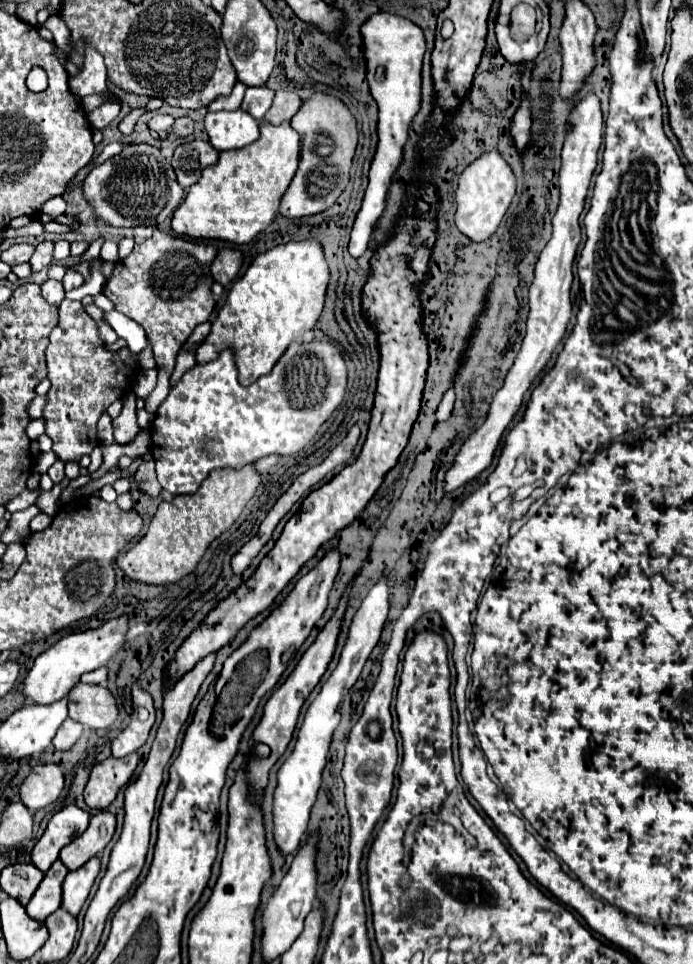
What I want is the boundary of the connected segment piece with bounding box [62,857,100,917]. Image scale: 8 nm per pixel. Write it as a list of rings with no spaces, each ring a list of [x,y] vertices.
[[[92,857],[80,869],[70,871],[66,875],[64,885],[62,885],[62,909],[72,913],[74,917],[80,913],[98,871],[100,871],[100,859]]]

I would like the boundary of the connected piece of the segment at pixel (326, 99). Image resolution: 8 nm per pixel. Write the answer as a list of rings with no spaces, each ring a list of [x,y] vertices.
[[[314,93],[302,103],[298,113],[290,119],[292,127],[302,135],[300,141],[300,165],[280,201],[280,215],[306,217],[326,211],[336,203],[340,193],[350,181],[352,157],[358,145],[356,119],[348,107],[330,93]]]

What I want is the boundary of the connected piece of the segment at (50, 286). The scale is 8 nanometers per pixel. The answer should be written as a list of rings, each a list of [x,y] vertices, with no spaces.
[[[48,279],[42,283],[42,297],[48,301],[48,303],[54,303],[54,305],[60,305],[60,301],[64,299],[64,287],[60,281],[54,281],[54,279]]]

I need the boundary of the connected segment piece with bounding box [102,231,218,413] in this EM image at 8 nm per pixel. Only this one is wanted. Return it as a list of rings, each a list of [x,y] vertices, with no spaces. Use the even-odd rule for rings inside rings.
[[[154,231],[150,239],[146,239],[142,245],[136,245],[126,259],[116,263],[114,275],[102,289],[102,293],[114,303],[116,311],[142,325],[152,341],[158,365],[158,385],[146,399],[148,413],[154,413],[164,401],[164,395],[170,391],[170,377],[174,373],[178,351],[188,341],[194,327],[202,321],[208,321],[216,307],[212,297],[214,279],[210,273],[216,253],[218,251],[212,245],[174,237],[164,231]]]

